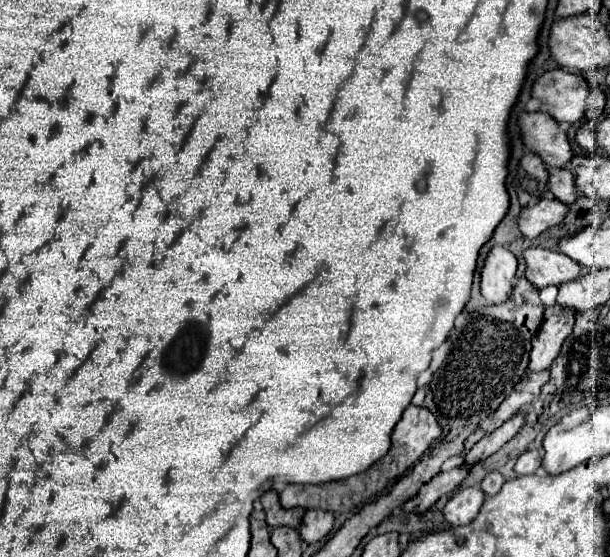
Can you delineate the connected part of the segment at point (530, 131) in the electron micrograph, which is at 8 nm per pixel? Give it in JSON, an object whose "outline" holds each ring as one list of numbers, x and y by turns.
{"outline":[[519,113,517,125,521,141,527,149,535,151,547,167,565,167,571,159,571,145,567,133,559,131,559,123,547,113]]}

